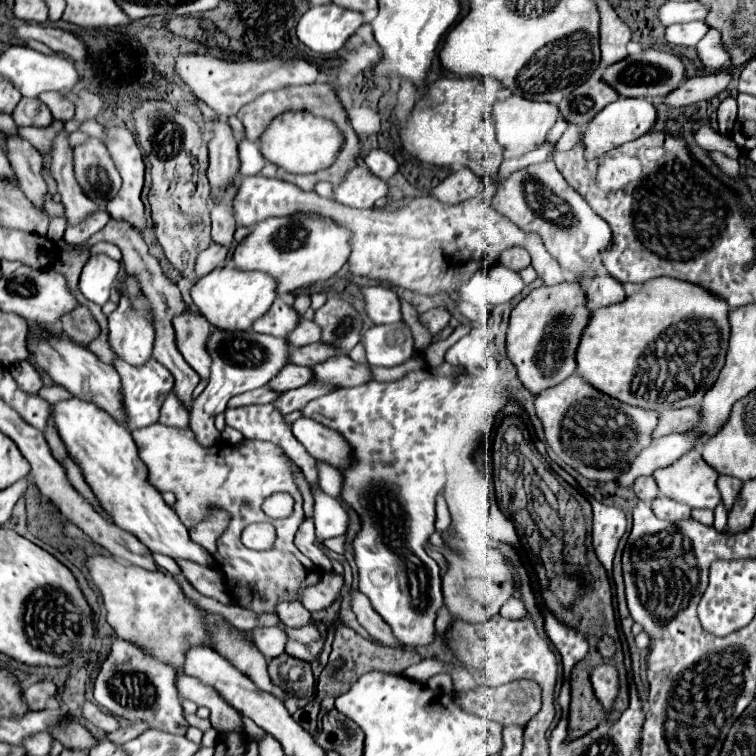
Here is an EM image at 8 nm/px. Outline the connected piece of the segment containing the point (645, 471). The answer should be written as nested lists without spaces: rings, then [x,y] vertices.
[[[696,432],[672,434],[656,438],[646,450],[638,454],[638,458],[630,464],[628,472],[618,478],[620,486],[632,486],[638,476],[650,476],[656,468],[670,466],[676,458],[686,454],[696,446]]]

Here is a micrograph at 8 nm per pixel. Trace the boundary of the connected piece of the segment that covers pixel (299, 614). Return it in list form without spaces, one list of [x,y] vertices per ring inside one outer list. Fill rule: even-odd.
[[[300,602],[278,604],[276,606],[276,614],[290,628],[300,628],[300,626],[306,626],[306,624],[312,622],[312,614]]]

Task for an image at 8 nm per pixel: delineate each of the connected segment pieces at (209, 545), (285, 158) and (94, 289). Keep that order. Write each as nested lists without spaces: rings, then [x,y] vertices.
[[[212,512],[208,520],[204,520],[202,524],[198,524],[196,528],[190,530],[192,542],[200,544],[206,552],[214,554],[214,550],[216,550],[216,538],[220,536],[226,520],[228,520],[228,516],[224,512]]]
[[[284,112],[272,120],[268,130],[262,134],[260,152],[264,158],[292,174],[312,174],[334,164],[340,148],[344,146],[344,134],[332,120],[312,116],[310,112]]]
[[[104,254],[90,256],[90,260],[86,262],[86,266],[80,274],[82,294],[88,300],[104,306],[112,296],[112,286],[114,286],[114,280],[118,278],[120,270],[122,270],[122,264]]]

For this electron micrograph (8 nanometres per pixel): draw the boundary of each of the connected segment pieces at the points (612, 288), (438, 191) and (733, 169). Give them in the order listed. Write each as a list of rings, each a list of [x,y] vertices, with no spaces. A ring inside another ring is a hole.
[[[600,274],[592,278],[592,282],[588,282],[586,296],[588,296],[588,306],[596,310],[596,308],[622,302],[626,298],[626,292],[624,292],[624,286],[616,282],[616,278],[612,278],[610,274]]]
[[[460,168],[456,172],[452,172],[444,182],[440,182],[432,194],[442,200],[442,202],[462,202],[462,200],[470,200],[476,196],[476,192],[480,190],[482,178],[476,176],[476,172],[472,172],[470,168]]]
[[[710,152],[710,158],[726,172],[726,174],[730,174],[730,176],[738,176],[738,172],[740,172],[740,164],[738,164],[738,160],[732,160],[732,158],[728,158],[728,156],[724,156],[722,152]]]

